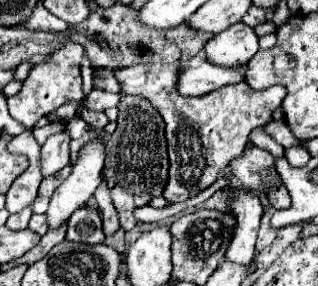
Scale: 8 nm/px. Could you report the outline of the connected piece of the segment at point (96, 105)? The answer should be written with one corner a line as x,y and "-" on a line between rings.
92,89
87,96
85,106
91,111
105,111
106,109
118,106
121,94
113,94
106,91

